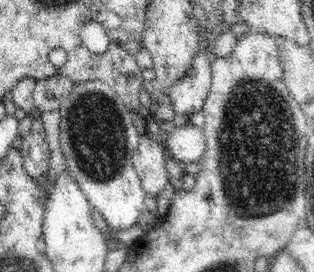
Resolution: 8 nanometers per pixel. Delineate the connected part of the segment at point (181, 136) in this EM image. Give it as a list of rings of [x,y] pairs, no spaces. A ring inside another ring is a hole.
[[[192,123],[176,127],[173,133],[168,134],[165,143],[168,156],[189,163],[198,163],[204,152],[205,136],[202,127],[196,127]]]

